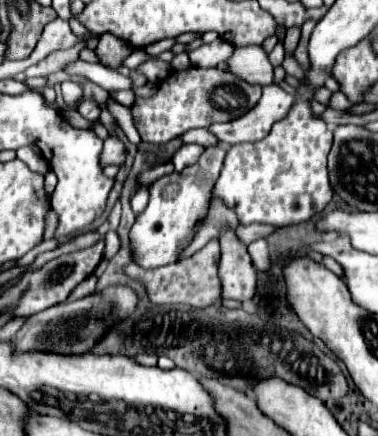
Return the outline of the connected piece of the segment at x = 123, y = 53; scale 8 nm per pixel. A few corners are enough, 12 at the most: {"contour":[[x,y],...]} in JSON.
{"contour":[[111,36],[94,51],[103,66],[119,66],[133,52],[129,42]]}

